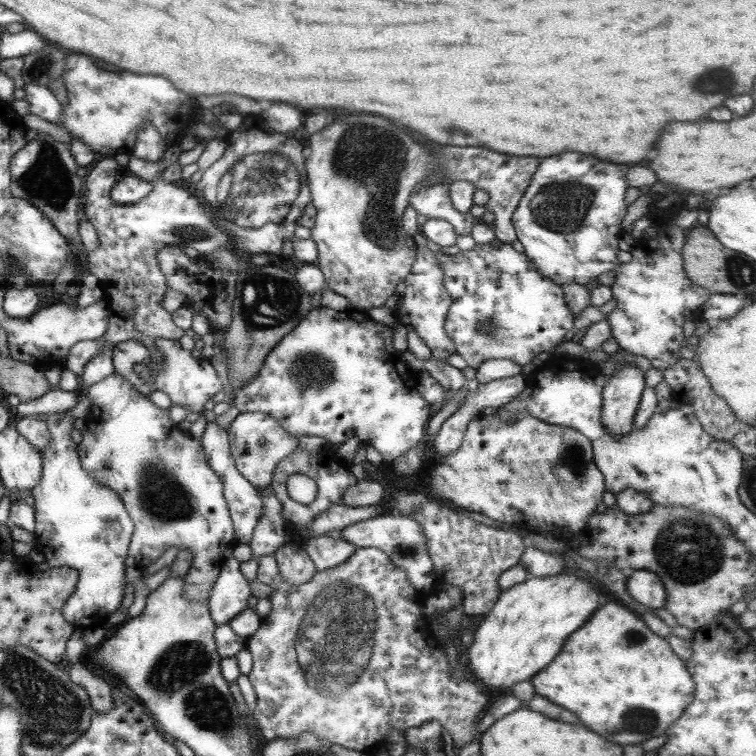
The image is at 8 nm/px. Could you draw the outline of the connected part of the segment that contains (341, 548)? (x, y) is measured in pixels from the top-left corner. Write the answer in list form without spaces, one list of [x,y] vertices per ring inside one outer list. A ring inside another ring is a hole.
[[[325,535],[309,537],[303,548],[316,570],[333,568],[345,562],[356,549],[355,545],[343,539],[335,540]]]

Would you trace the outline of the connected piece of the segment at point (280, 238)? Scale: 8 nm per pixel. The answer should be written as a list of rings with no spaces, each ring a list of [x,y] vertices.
[[[303,188],[303,190],[297,190],[297,196],[289,204],[289,212],[283,216],[279,224],[265,223],[259,228],[241,228],[229,220],[222,219],[220,222],[223,225],[222,229],[231,234],[233,248],[239,248],[239,250],[245,248],[245,252],[249,254],[278,255],[285,241],[293,239],[295,220],[307,204],[309,204],[309,192]]]

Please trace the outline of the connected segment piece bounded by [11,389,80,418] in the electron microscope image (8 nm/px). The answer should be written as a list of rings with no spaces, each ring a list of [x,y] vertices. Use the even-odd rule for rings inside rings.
[[[50,390],[36,400],[19,403],[11,409],[14,418],[36,417],[41,413],[53,415],[73,409],[78,404],[79,398],[76,391]]]

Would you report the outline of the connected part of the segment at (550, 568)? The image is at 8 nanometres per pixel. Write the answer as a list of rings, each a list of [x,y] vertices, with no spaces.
[[[525,544],[519,563],[527,569],[529,576],[542,577],[559,574],[563,566],[567,566],[567,559],[564,555],[547,553],[531,544]]]

